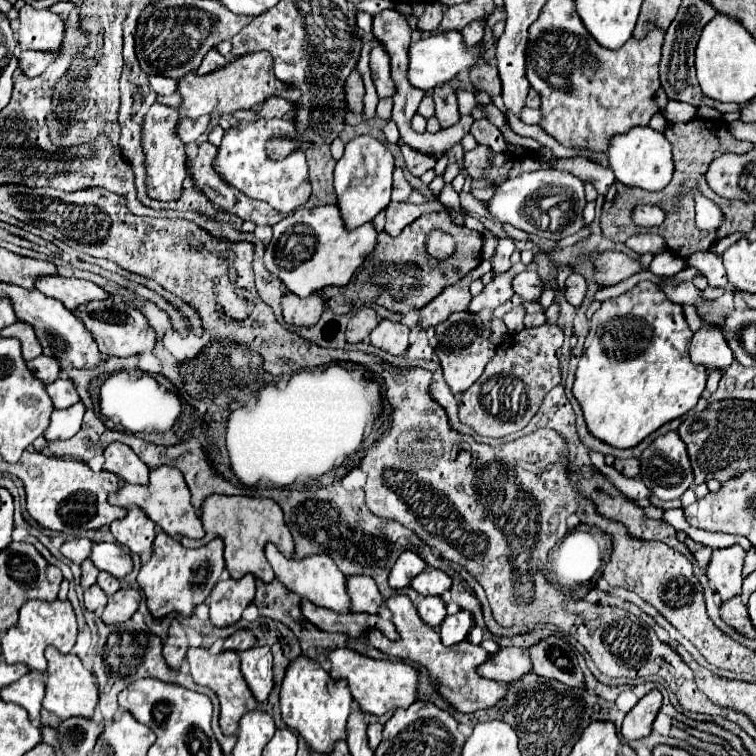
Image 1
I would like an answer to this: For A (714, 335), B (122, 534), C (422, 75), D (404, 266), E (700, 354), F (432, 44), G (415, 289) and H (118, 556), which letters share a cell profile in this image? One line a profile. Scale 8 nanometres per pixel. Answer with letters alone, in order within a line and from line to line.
A E
B
C F
D G
H

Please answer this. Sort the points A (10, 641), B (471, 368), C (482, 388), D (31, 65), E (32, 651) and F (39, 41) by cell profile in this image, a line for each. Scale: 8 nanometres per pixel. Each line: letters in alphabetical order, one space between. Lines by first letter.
A E
B
C
D
F

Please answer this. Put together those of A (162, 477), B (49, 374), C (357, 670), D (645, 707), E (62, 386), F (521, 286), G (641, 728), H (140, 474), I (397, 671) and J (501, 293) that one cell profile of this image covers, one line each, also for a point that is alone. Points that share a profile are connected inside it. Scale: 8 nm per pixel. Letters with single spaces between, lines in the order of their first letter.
A
B
C I
D G
E
F
H
J

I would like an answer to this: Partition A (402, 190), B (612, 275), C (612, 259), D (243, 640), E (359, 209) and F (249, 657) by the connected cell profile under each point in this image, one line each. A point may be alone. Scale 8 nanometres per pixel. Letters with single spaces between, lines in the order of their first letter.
A
B C
D
E
F

